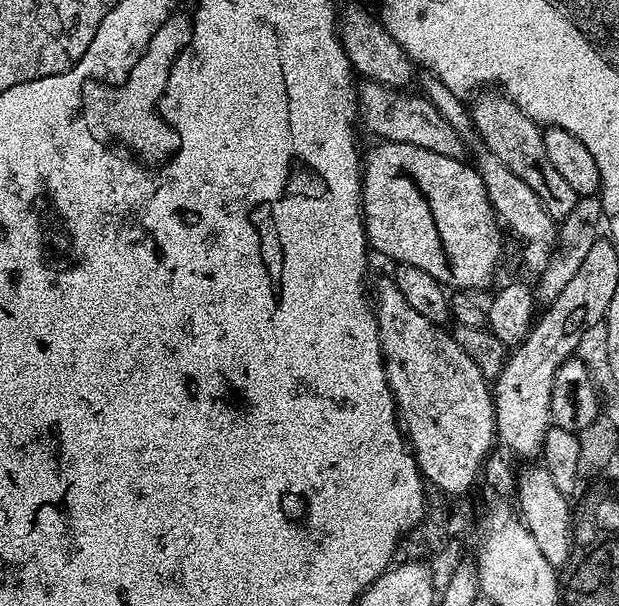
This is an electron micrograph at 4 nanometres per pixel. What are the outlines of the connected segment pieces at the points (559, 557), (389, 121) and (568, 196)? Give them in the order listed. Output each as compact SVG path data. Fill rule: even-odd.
M534 462L525 463L516 474L514 500L520 503L519 515L530 534L534 534L534 542L538 542L538 550L542 550L546 562L554 566L564 563L567 565L572 556L574 517L572 518L572 508L568 505L569 497L560 493L547 468Z
M369 79L358 88L358 116L364 124L380 136L381 141L390 144L413 144L422 146L422 150L434 150L434 154L442 154L446 158L467 161L470 149L464 139L438 114L438 110L423 95L411 96L411 91L390 88L376 80Z
M484 90L476 98L476 105L473 103L470 108L472 123L475 124L485 146L494 154L498 154L498 158L502 158L502 162L506 162L506 166L511 172L518 174L518 178L522 178L522 182L526 182L526 186L530 186L530 190L534 190L534 194L538 194L542 206L546 206L546 210L552 215L553 220L557 222L564 220L566 214L570 214L570 210L574 210L578 197L570 185L563 180L562 174L558 174L558 170L554 170L554 165L551 164L550 158L546 154L541 125L537 124L535 120L531 120L515 102L499 91Z

